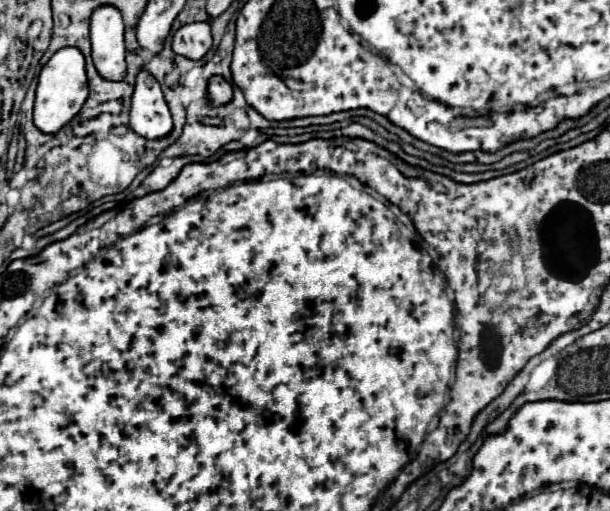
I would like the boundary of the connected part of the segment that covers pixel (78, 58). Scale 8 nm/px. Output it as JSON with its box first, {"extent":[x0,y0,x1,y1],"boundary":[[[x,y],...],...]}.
{"extent":[34,47,88,133],"boundary":[[[64,47],[52,55],[44,65],[38,79],[36,103],[34,103],[34,125],[44,133],[58,133],[66,123],[70,123],[88,97],[88,77],[84,55],[74,47]]]}

